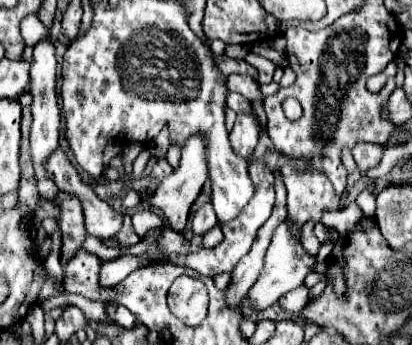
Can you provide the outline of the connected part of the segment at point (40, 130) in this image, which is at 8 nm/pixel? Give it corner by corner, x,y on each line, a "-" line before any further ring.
50,37
42,39
36,47
34,47
34,55
32,55
32,67
30,67
30,93
34,97
32,103
32,129
30,129
30,155
32,155
32,165
34,165
34,179
36,179
36,187
42,195
42,199
52,199
58,193
56,183
52,181
52,177
48,175
48,171
44,169
44,163
48,161
48,157
56,151
58,147
58,139
60,139
60,109
58,109
58,95
56,95
56,55
54,55
54,45
50,41

